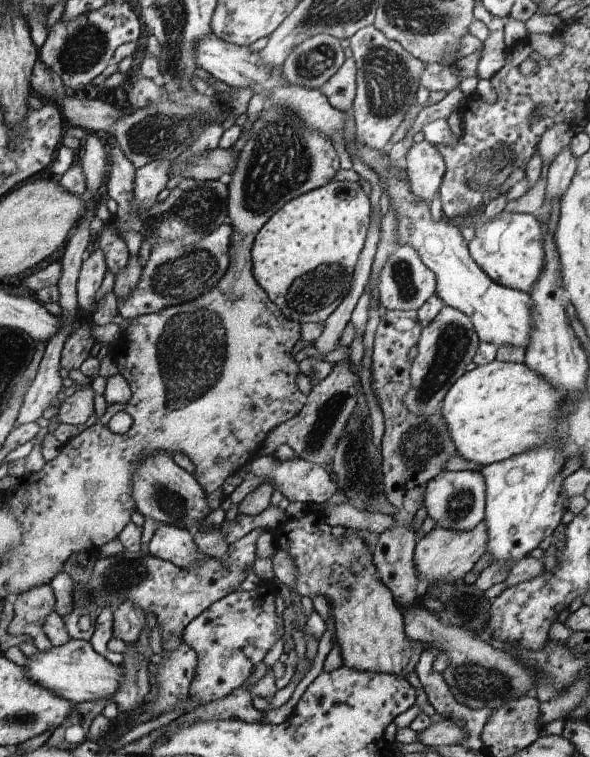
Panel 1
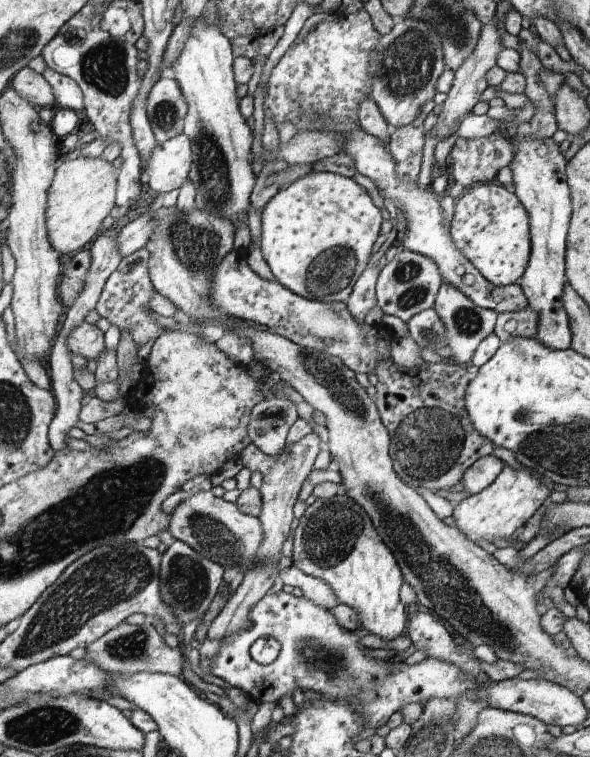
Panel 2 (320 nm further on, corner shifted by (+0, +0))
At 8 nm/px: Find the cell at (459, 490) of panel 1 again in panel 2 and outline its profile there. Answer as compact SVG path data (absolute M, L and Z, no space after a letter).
M486 455L479 458L462 477L464 482L464 491L468 494L476 494L490 486L496 480L496 477L505 467L505 462L493 455Z

